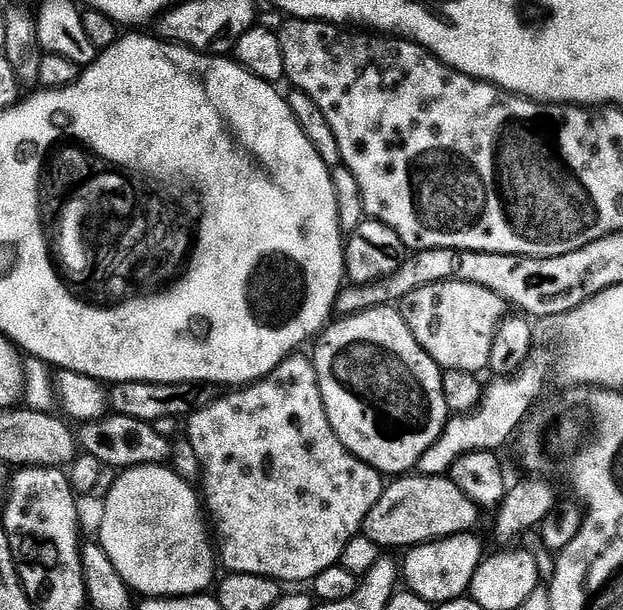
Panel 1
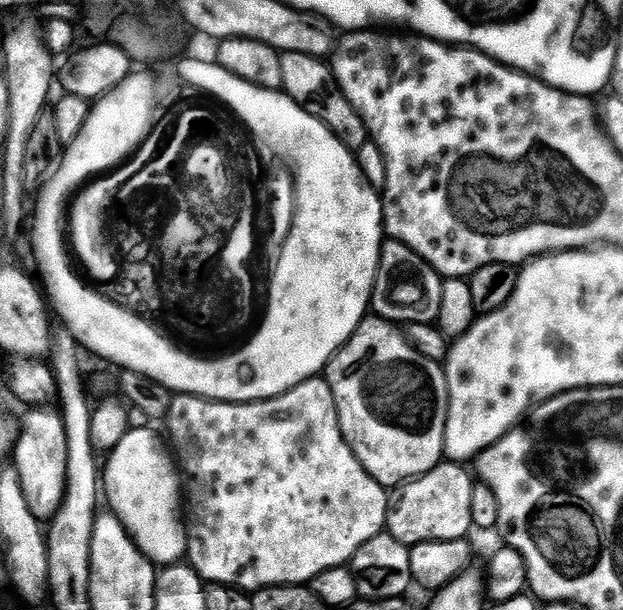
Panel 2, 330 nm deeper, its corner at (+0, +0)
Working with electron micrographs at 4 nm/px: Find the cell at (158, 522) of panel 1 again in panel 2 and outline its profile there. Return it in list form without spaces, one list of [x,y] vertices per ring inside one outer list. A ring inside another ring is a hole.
[[[151,427],[129,430],[126,438],[111,449],[108,468],[102,472],[102,492],[112,506],[111,513],[116,515],[138,550],[156,566],[179,564],[188,551],[188,530],[182,519],[182,476],[166,447],[165,441],[153,433]]]

